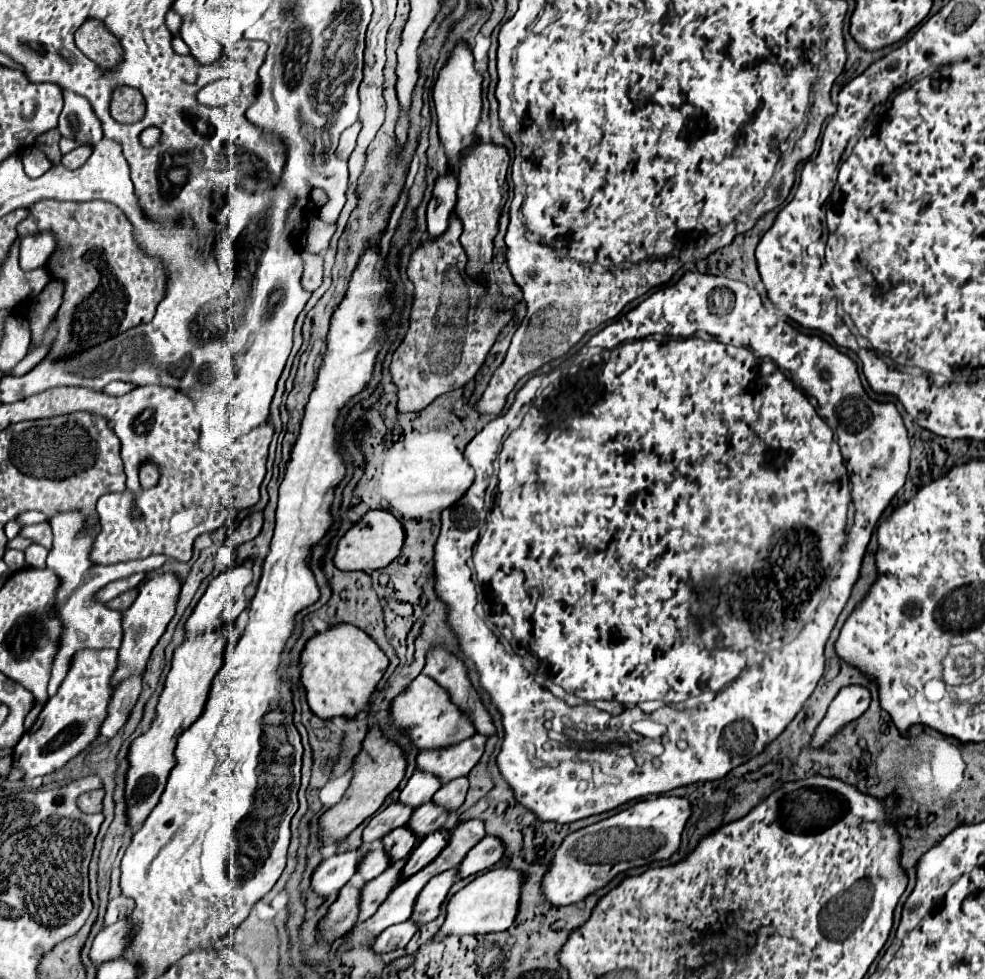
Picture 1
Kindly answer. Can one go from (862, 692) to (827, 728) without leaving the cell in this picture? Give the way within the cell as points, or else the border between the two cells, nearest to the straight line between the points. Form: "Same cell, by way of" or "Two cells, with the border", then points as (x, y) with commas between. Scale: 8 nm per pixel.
Same cell, by way of (851, 699)

